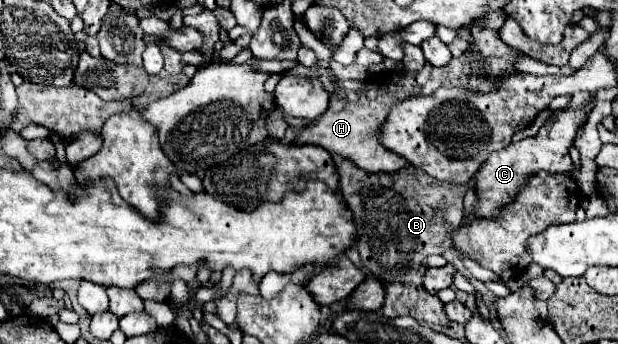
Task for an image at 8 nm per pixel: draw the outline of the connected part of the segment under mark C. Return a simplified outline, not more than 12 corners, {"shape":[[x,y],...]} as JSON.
{"shape":[[583,104],[537,136],[491,154],[475,174],[473,218],[497,218],[529,176],[571,172],[569,148]]}

